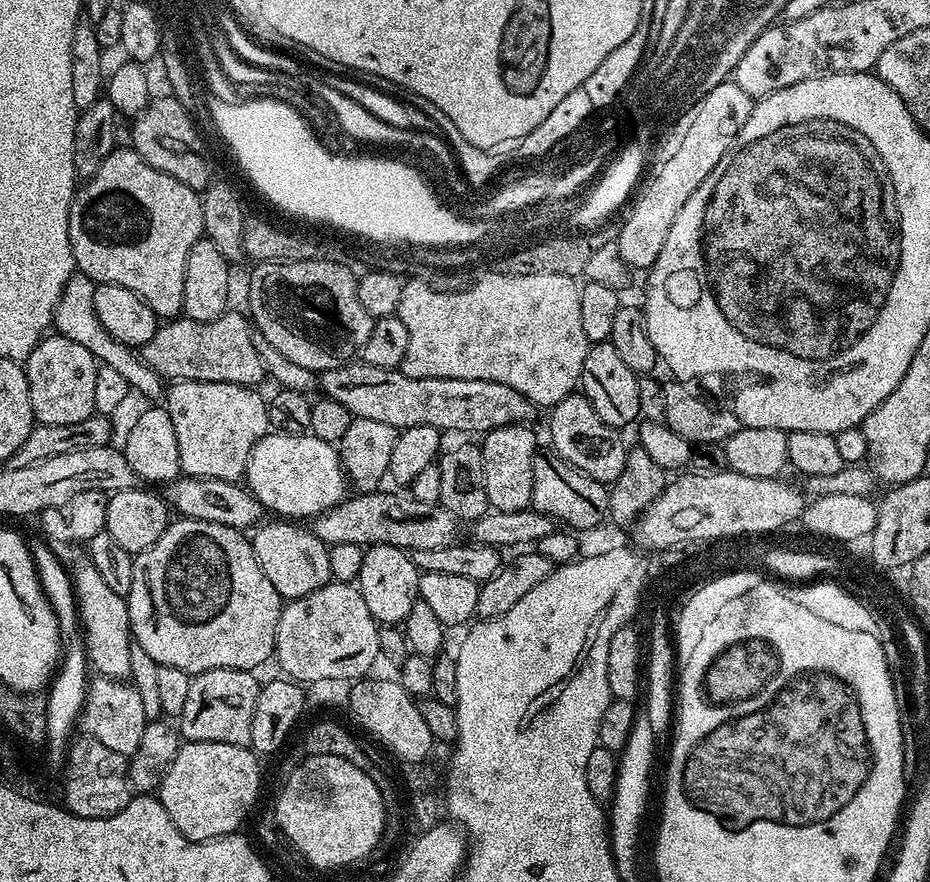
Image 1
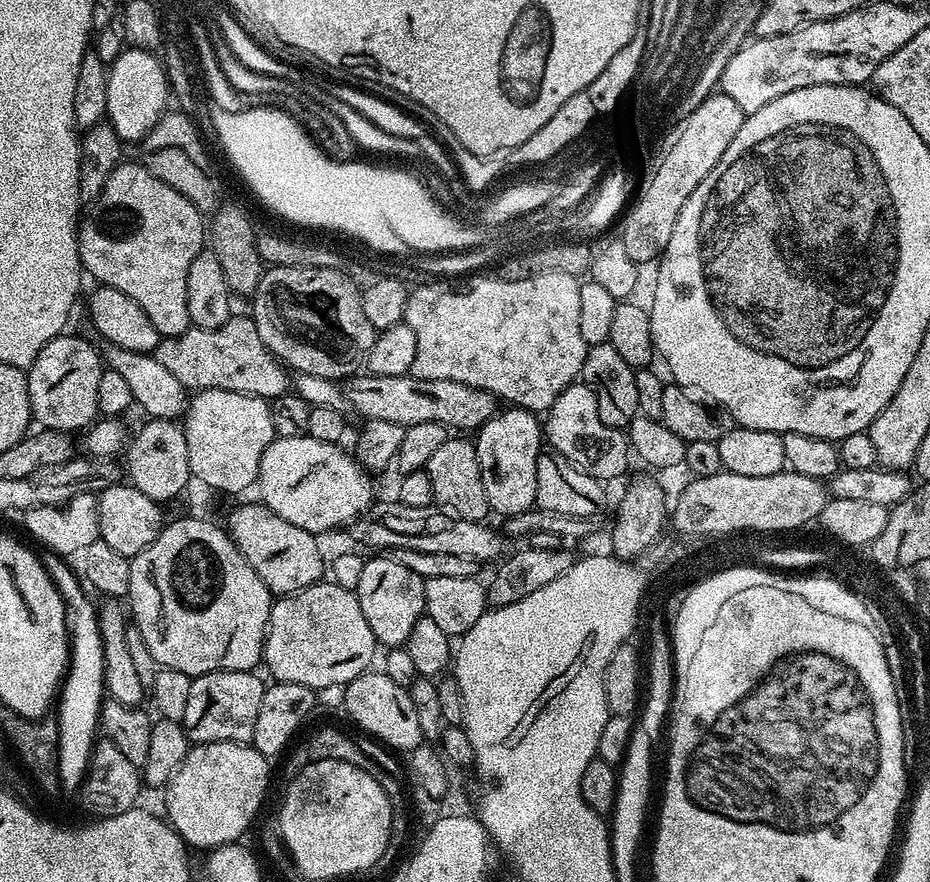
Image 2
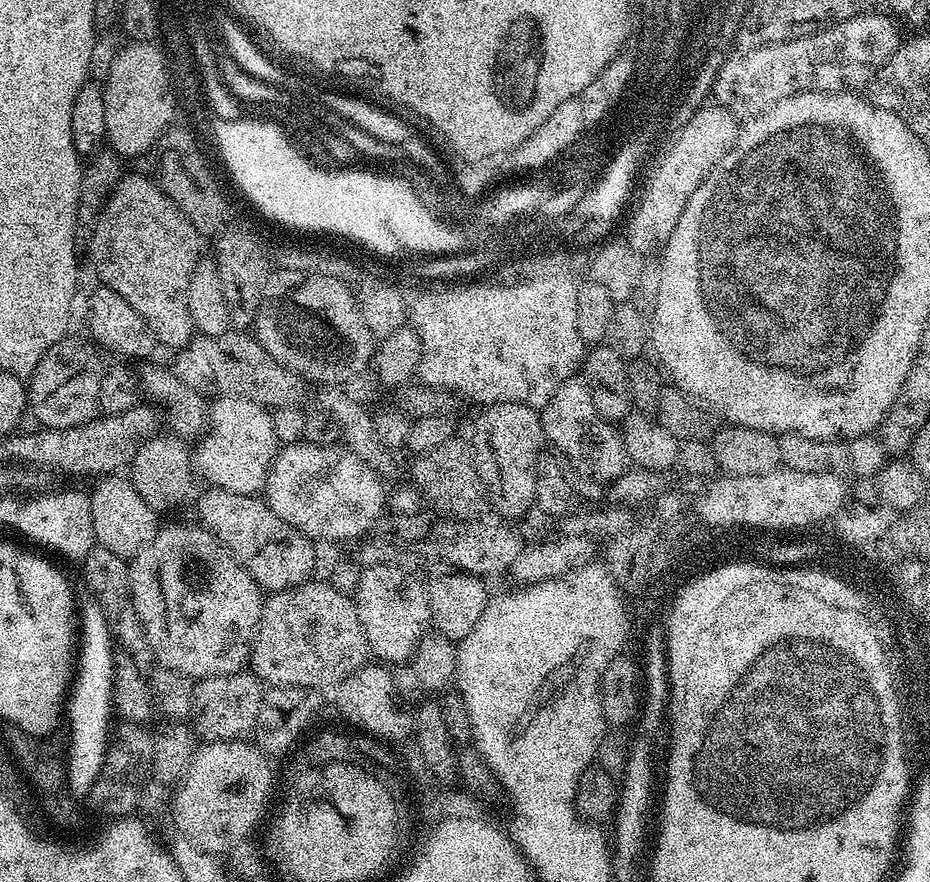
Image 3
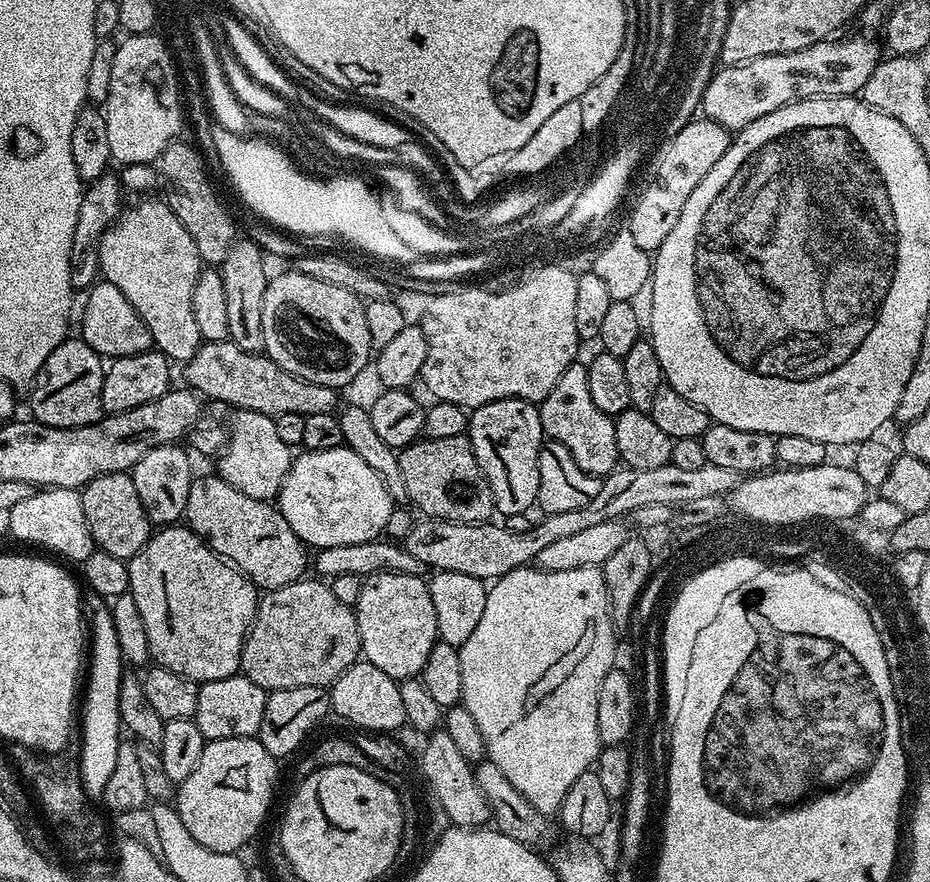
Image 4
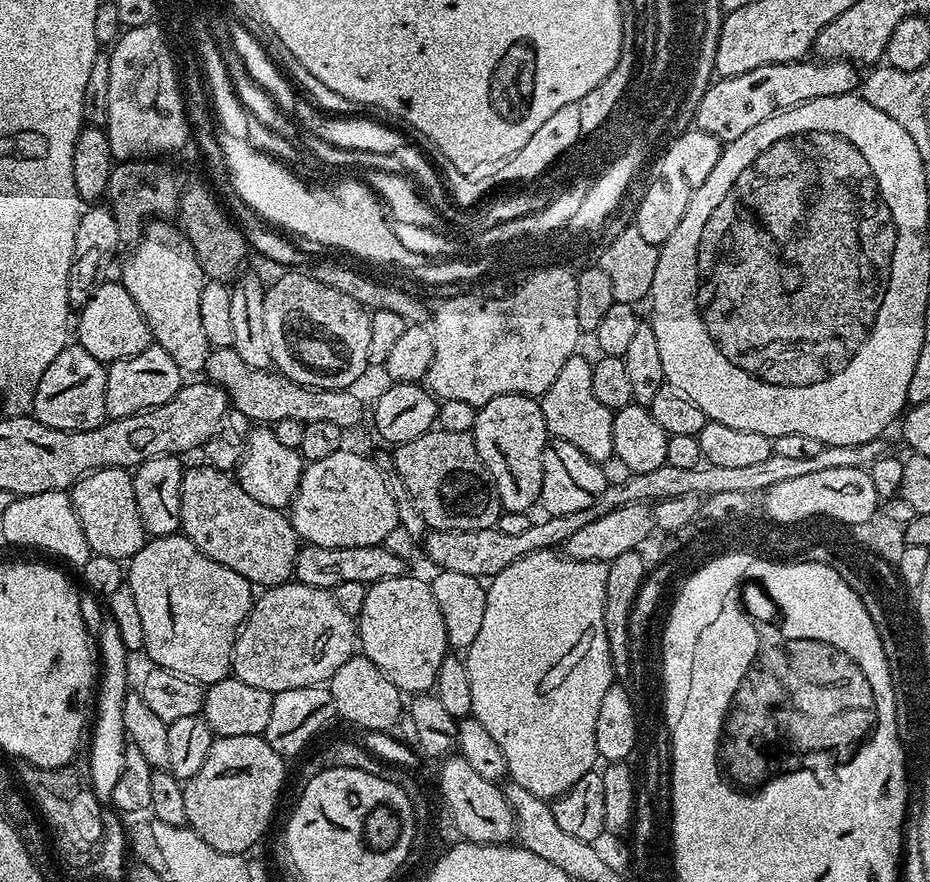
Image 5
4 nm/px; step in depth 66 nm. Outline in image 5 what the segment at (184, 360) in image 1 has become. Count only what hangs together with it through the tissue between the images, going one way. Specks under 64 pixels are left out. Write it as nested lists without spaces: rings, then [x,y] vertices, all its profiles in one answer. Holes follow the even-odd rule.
[[[212,348],[204,367],[207,379],[228,393],[231,407],[236,408],[248,420],[257,425],[271,426],[282,418],[294,418],[304,425],[310,422],[334,422],[345,430],[356,428],[360,419],[365,419],[366,404],[355,396],[355,391],[346,388],[307,388],[294,382],[279,370],[246,366],[233,348]]]

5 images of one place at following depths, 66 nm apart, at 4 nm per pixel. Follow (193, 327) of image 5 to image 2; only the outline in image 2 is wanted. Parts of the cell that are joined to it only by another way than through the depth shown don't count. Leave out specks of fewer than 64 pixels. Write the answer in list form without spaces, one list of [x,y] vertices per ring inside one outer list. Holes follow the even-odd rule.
[[[121,162],[106,178],[106,186],[102,186],[100,196],[89,208],[92,209],[87,209],[79,221],[76,238],[83,271],[87,275],[89,272],[97,285],[122,290],[126,298],[134,298],[161,337],[185,332],[192,324],[186,306],[186,274],[190,274],[190,262],[206,248],[206,220],[200,209],[140,162]]]

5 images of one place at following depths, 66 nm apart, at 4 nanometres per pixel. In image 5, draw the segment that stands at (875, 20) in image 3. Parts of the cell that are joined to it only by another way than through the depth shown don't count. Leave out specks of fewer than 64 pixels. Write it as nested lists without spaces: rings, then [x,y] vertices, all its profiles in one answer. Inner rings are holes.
[[[805,58],[789,64],[758,66],[754,70],[746,70],[746,74],[713,79],[698,102],[695,127],[721,142],[737,140],[746,134],[746,130],[754,130],[758,122],[807,100],[855,93],[862,79],[861,73],[856,71],[857,65],[846,60],[817,62]]]

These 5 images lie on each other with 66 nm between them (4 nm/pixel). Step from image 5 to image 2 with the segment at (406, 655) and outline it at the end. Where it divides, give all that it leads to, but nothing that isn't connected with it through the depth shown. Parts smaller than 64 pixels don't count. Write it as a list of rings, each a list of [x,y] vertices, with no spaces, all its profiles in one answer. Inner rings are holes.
[[[376,554],[373,560],[369,559],[366,564],[366,579],[358,582],[354,589],[358,602],[367,605],[364,609],[366,622],[370,622],[370,630],[374,630],[377,641],[381,645],[395,645],[397,642],[407,641],[412,632],[412,625],[420,619],[425,611],[424,593],[408,592],[408,588],[417,587],[418,577],[409,568],[402,566],[399,559],[390,557],[388,554]],[[368,588],[372,593],[368,596]],[[372,607],[372,608],[371,608]],[[396,640],[396,641],[395,641]]]

